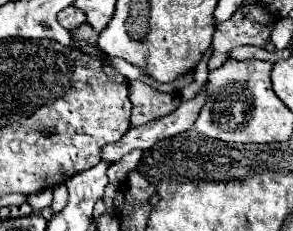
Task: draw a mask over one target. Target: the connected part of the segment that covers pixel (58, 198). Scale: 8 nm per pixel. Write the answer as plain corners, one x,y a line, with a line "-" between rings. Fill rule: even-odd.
59,185
59,187
53,189
53,203
51,203
53,213
61,211
65,205
67,205
67,187
65,185

